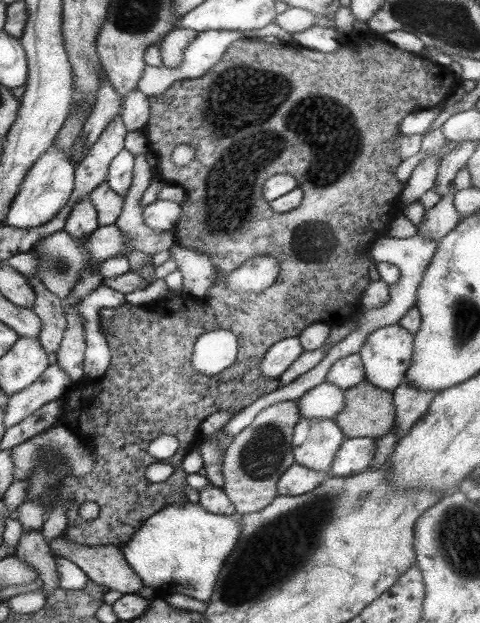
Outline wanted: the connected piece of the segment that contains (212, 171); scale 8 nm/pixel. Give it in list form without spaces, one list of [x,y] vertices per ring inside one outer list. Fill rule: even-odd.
[[[368,30],[360,34],[353,34],[346,41],[341,40],[339,46],[328,53],[301,47],[297,43],[273,46],[267,43],[248,41],[247,39],[235,39],[229,43],[221,58],[203,76],[176,80],[168,87],[165,93],[159,96],[149,96],[148,123],[141,130],[141,133],[146,138],[147,152],[154,154],[158,158],[158,168],[156,168],[155,176],[163,182],[177,184],[185,189],[185,202],[180,205],[181,215],[179,215],[178,223],[173,228],[175,238],[178,238],[179,246],[188,249],[194,248],[196,251],[202,252],[201,254],[209,256],[209,260],[211,260],[211,264],[215,268],[216,282],[212,284],[212,287],[208,290],[208,295],[202,300],[194,299],[189,294],[182,292],[179,296],[177,296],[177,293],[172,294],[170,298],[166,298],[165,295],[165,297],[152,302],[147,307],[131,306],[125,302],[118,307],[99,309],[99,314],[95,318],[96,327],[105,336],[105,342],[107,342],[110,352],[109,366],[105,374],[95,380],[72,383],[66,394],[63,394],[60,398],[61,413],[59,413],[56,421],[56,424],[61,424],[71,429],[88,444],[94,458],[93,468],[85,477],[75,479],[75,477],[69,476],[64,458],[60,458],[60,456],[56,456],[56,454],[51,452],[42,454],[29,476],[22,475],[22,477],[27,479],[28,483],[28,486],[26,486],[27,498],[24,500],[37,499],[44,506],[46,512],[59,503],[65,505],[68,521],[67,528],[65,528],[63,534],[67,535],[71,542],[98,549],[106,549],[110,545],[120,547],[129,540],[133,532],[143,524],[149,515],[155,514],[158,510],[163,509],[164,506],[187,501],[182,493],[183,487],[186,485],[186,475],[178,468],[178,464],[181,457],[191,453],[191,446],[197,446],[202,438],[198,432],[200,422],[214,412],[232,412],[232,414],[235,414],[241,408],[249,406],[257,398],[273,392],[279,386],[276,378],[264,377],[260,371],[260,362],[263,360],[264,354],[275,342],[290,337],[298,338],[301,335],[301,331],[314,322],[321,322],[329,328],[342,326],[345,321],[351,320],[351,317],[361,308],[360,296],[370,283],[369,270],[367,269],[371,268],[371,266],[376,267],[377,264],[370,253],[370,247],[376,239],[385,236],[387,225],[401,214],[401,211],[397,208],[397,199],[401,195],[404,182],[397,180],[396,168],[401,164],[402,158],[399,158],[399,155],[392,149],[392,140],[396,136],[400,136],[399,123],[410,112],[431,109],[432,107],[437,107],[441,102],[446,102],[460,86],[460,79],[451,73],[448,67],[436,65],[428,58],[421,57],[420,54],[398,49],[388,41],[384,41],[377,33]],[[180,144],[188,144],[189,147],[193,148],[195,154],[185,166],[177,167],[172,163],[170,154],[173,148]],[[223,152],[231,154],[231,168],[221,168],[219,166],[219,160],[221,160]],[[273,174],[291,174],[295,178],[296,187],[303,193],[303,198],[301,198],[301,203],[297,208],[293,208],[289,212],[277,213],[271,210],[269,204],[265,203],[262,192],[259,194],[259,190],[261,190],[261,182],[259,180],[263,180],[263,176],[273,176]],[[255,256],[275,258],[279,268],[279,274],[275,282],[261,292],[231,292],[227,290],[222,283],[223,278],[227,278],[235,268]],[[216,329],[227,330],[235,336],[235,339],[237,339],[236,359],[229,368],[225,368],[225,370],[218,372],[216,375],[205,376],[192,367],[192,348],[194,341],[201,334],[209,333]],[[159,434],[175,436],[178,440],[178,447],[169,458],[162,460],[163,463],[170,464],[174,468],[171,476],[165,482],[152,484],[145,479],[145,468],[149,464],[153,464],[153,462],[159,462],[159,460],[149,456],[146,448]],[[83,502],[94,502],[97,505],[98,513],[93,520],[79,518],[77,511],[79,510],[79,505],[83,504]]]

